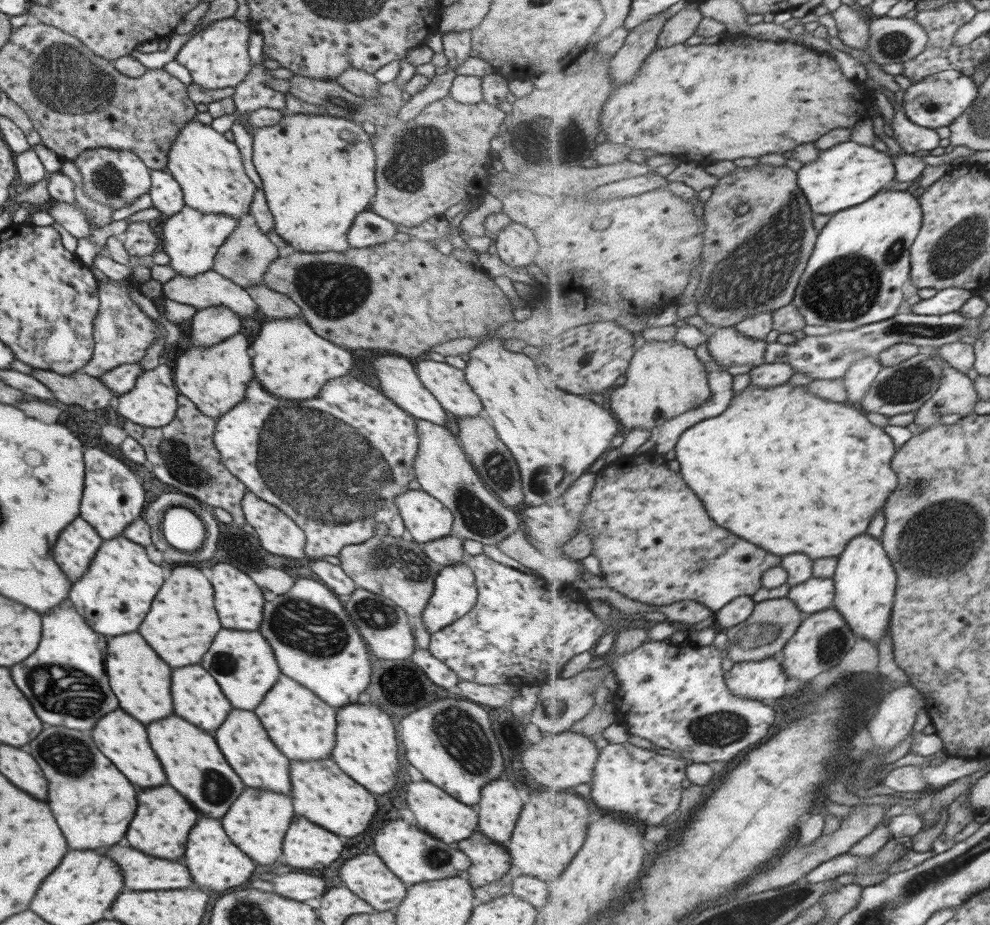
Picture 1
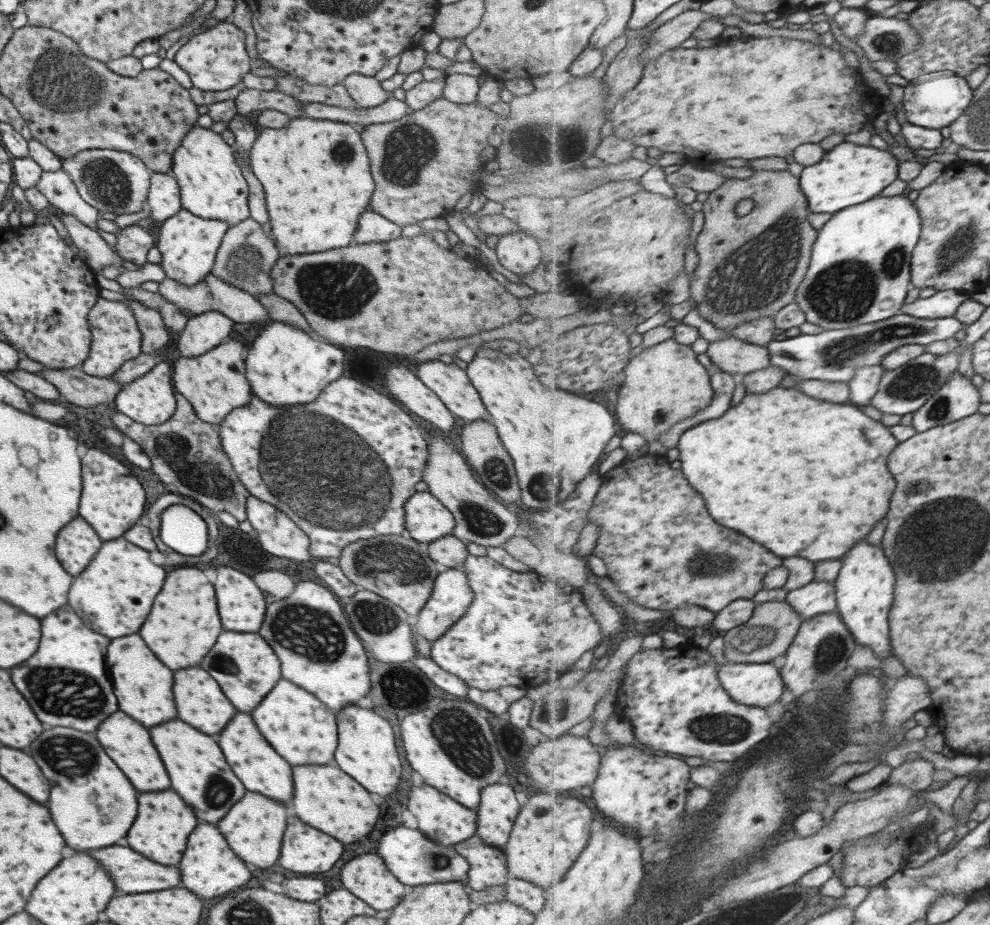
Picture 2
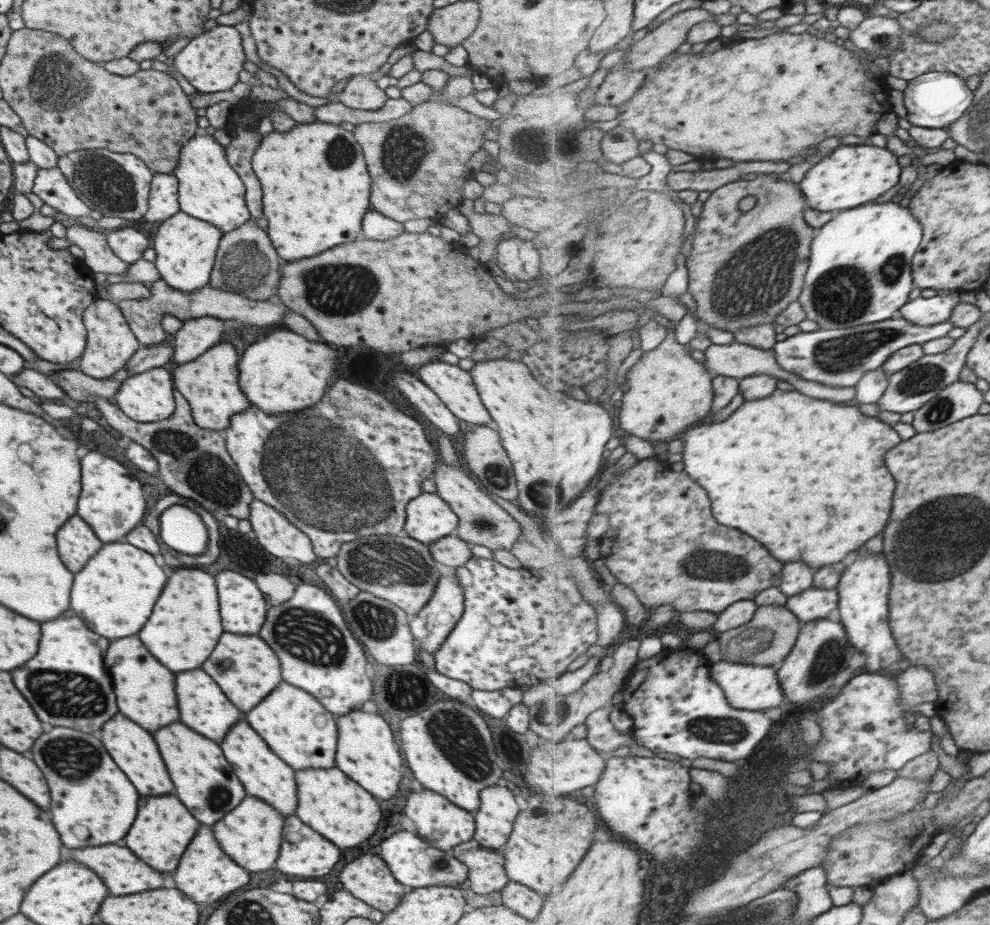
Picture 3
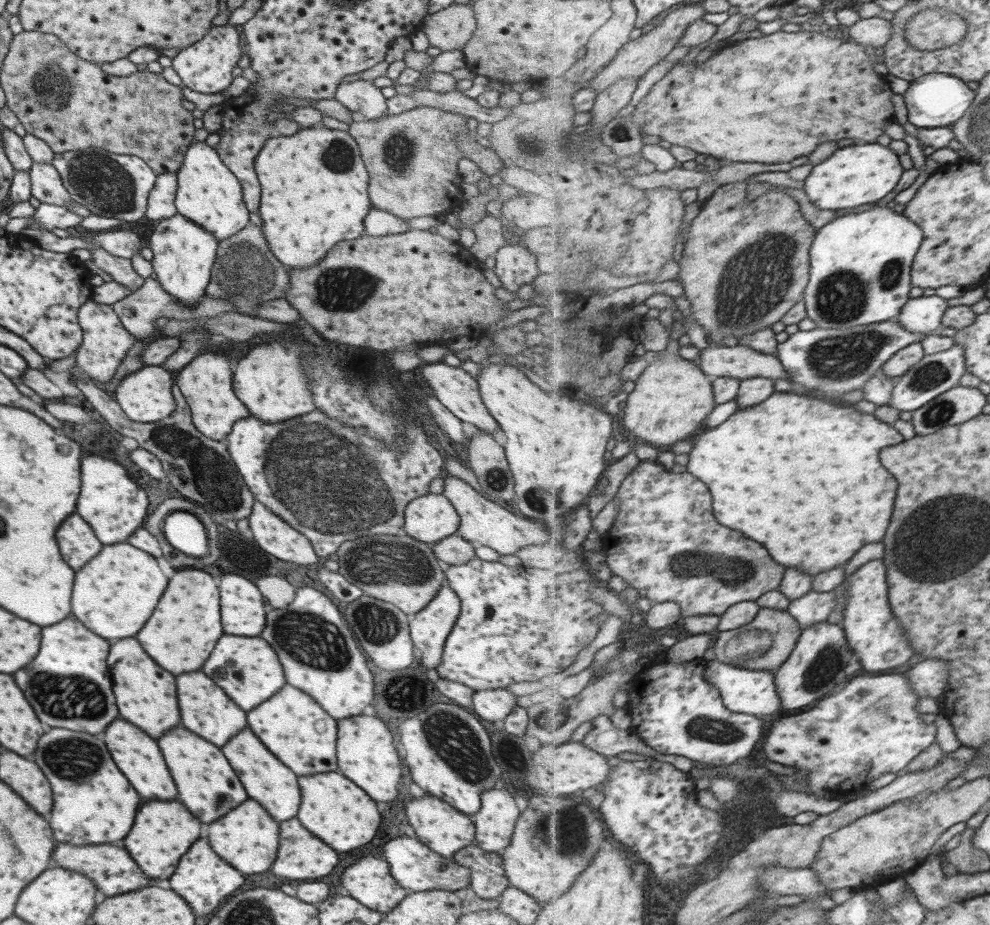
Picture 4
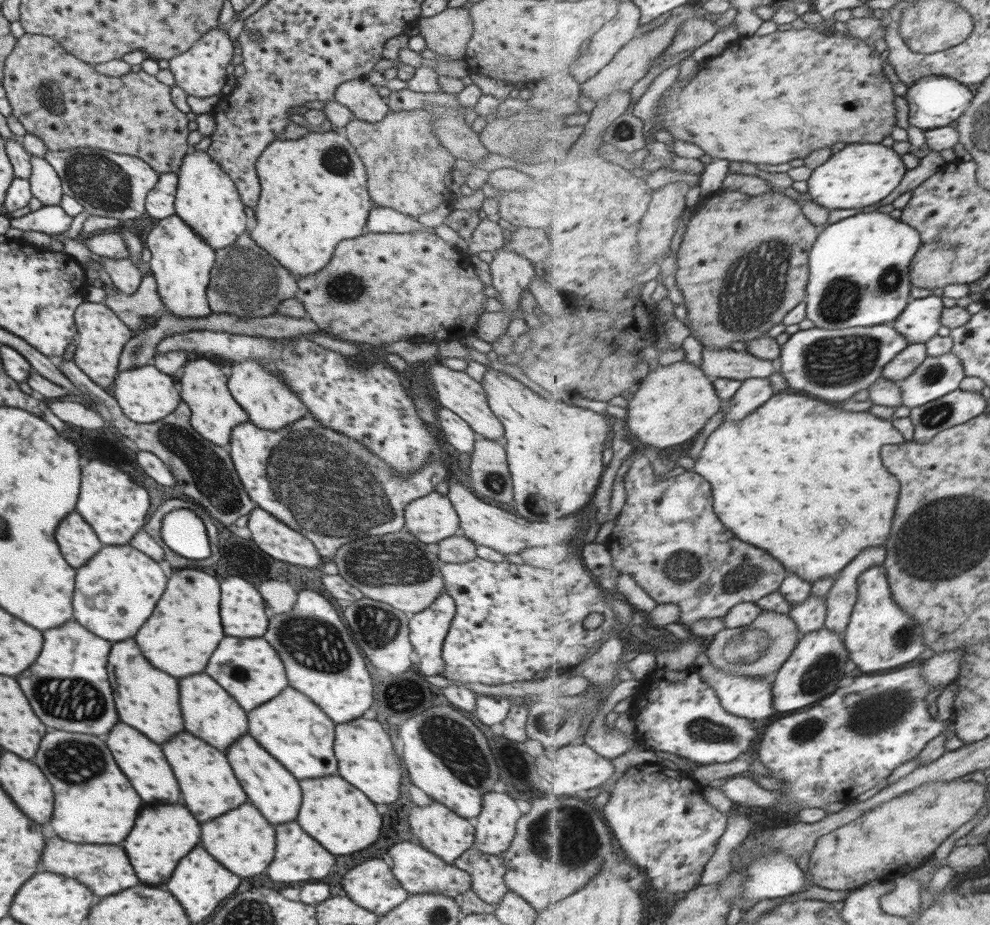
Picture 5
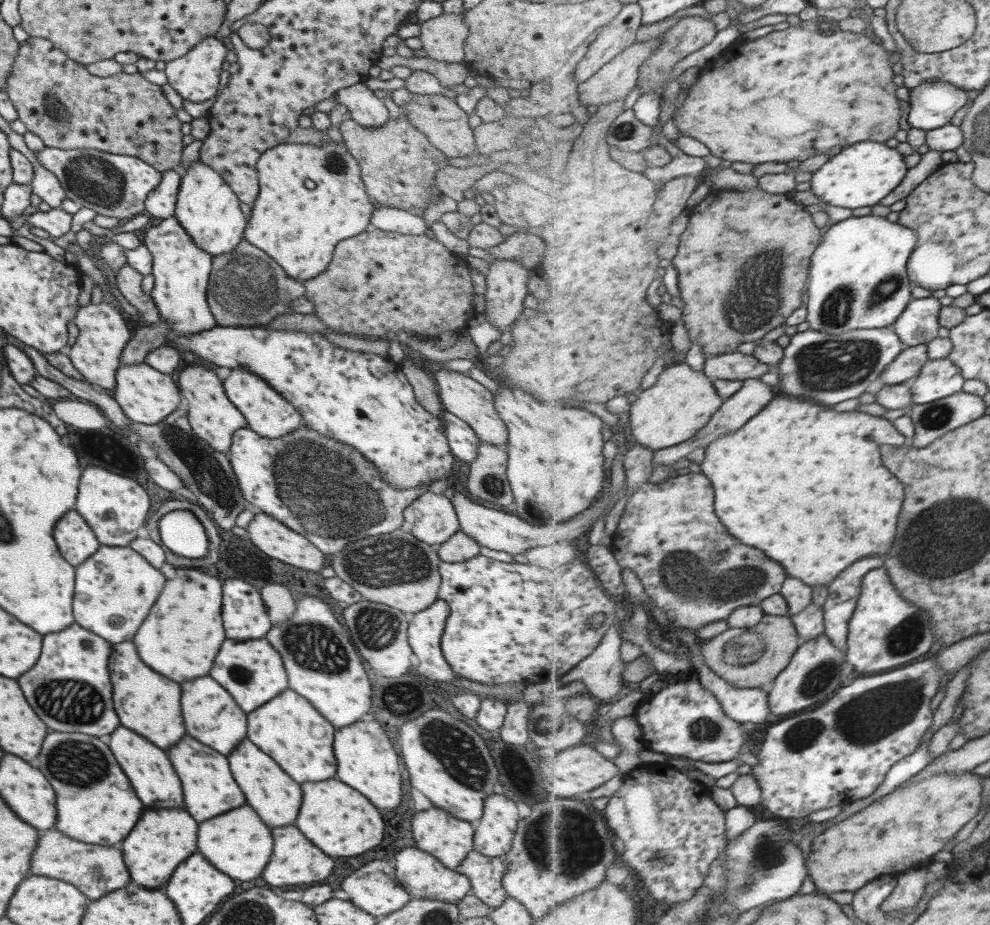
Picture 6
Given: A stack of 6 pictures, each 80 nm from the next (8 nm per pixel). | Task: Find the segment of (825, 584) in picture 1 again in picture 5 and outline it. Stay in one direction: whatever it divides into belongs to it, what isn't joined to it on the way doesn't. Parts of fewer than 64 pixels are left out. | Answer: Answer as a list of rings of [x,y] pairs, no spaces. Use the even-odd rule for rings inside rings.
[[[811,595],[804,603],[793,606],[790,615],[796,620],[803,634],[815,632],[826,626],[827,596]]]

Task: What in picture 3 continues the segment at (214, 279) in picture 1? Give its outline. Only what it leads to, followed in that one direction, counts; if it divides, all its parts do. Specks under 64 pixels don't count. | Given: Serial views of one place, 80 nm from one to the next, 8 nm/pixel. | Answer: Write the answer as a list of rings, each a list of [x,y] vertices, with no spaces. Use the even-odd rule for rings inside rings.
[[[158,279],[148,288],[148,292],[147,299],[127,300],[127,302],[121,300],[116,304],[127,321],[127,328],[131,329],[133,336],[138,340],[138,344],[143,347],[149,347],[165,341],[165,332],[161,328],[159,320],[167,313],[181,319],[214,316],[223,320],[236,320],[245,325],[263,327],[281,323],[282,316],[287,311],[291,311],[280,301],[248,299],[233,291],[222,291],[213,288],[209,282],[200,289],[186,293],[171,288],[166,285],[164,280]]]

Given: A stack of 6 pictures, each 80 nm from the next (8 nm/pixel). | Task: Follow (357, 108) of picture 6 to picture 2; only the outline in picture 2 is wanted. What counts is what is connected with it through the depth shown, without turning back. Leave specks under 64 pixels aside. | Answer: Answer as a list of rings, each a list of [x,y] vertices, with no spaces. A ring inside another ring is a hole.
[[[351,73],[344,76],[341,83],[358,108],[373,108],[388,98],[374,77]]]

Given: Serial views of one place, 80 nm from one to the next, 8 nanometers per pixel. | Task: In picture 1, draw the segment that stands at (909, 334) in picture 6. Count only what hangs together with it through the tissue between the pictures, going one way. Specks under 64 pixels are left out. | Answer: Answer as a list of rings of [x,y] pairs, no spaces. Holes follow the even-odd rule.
[[[950,288],[938,291],[930,299],[923,299],[910,307],[918,315],[941,316],[960,311],[963,305],[973,296],[973,291]]]

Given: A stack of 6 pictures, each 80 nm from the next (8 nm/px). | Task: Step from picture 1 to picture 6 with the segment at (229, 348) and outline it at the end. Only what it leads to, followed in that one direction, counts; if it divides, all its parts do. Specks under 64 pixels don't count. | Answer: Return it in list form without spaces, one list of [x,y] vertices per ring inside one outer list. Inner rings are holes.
[[[194,362],[179,372],[176,381],[180,395],[186,403],[188,423],[193,434],[214,451],[224,454],[230,447],[233,432],[238,428],[247,427],[247,423],[243,415],[225,396],[221,386],[222,380],[219,380],[211,368]]]

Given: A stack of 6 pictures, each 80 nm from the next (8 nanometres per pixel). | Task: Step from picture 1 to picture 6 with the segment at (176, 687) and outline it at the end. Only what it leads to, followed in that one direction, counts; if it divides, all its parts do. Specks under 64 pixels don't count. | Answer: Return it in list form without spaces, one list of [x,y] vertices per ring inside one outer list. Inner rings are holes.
[[[209,676],[181,684],[181,714],[187,734],[223,756],[227,756],[245,736],[245,714],[237,708],[231,696]]]

